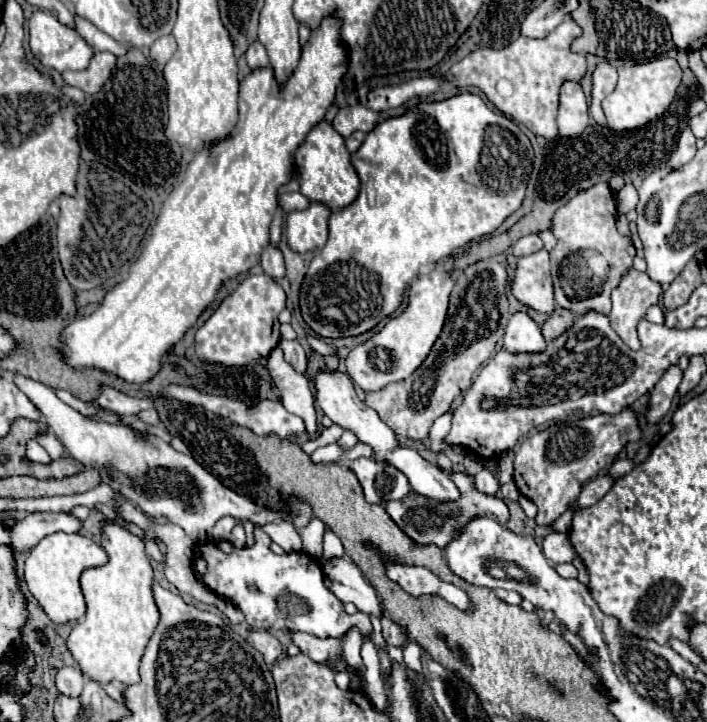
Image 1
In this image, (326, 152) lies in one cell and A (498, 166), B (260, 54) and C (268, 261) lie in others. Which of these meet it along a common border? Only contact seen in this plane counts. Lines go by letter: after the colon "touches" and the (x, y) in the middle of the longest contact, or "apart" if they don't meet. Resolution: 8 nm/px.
A: touches (359, 185)
B: apart
C: apart

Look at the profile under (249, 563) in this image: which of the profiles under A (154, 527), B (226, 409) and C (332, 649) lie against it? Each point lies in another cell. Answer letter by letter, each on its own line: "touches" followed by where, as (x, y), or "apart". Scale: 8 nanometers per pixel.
A: touches (211, 589)
B: apart
C: touches (316, 635)

